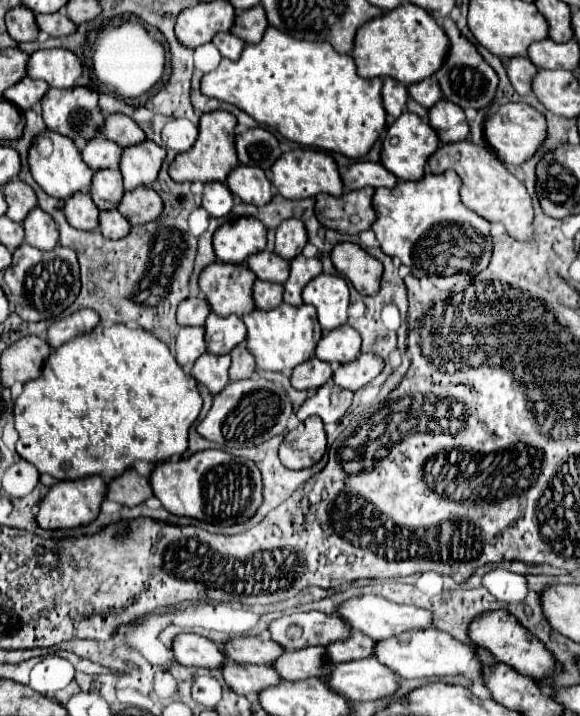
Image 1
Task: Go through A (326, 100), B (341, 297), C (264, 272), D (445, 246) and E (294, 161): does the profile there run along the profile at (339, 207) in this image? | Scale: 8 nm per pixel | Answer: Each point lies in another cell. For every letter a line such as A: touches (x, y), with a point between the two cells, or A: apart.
A: apart
B: apart
C: apart
D: touches (373, 209)
E: touches (328, 194)

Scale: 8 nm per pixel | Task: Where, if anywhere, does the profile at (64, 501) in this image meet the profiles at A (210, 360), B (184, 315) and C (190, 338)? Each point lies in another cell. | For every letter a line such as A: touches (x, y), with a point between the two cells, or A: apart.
A: apart
B: apart
C: apart

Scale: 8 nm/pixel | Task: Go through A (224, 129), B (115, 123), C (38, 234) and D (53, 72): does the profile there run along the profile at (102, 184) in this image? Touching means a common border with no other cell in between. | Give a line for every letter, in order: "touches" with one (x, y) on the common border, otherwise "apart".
A: apart
B: apart
C: apart
D: apart

